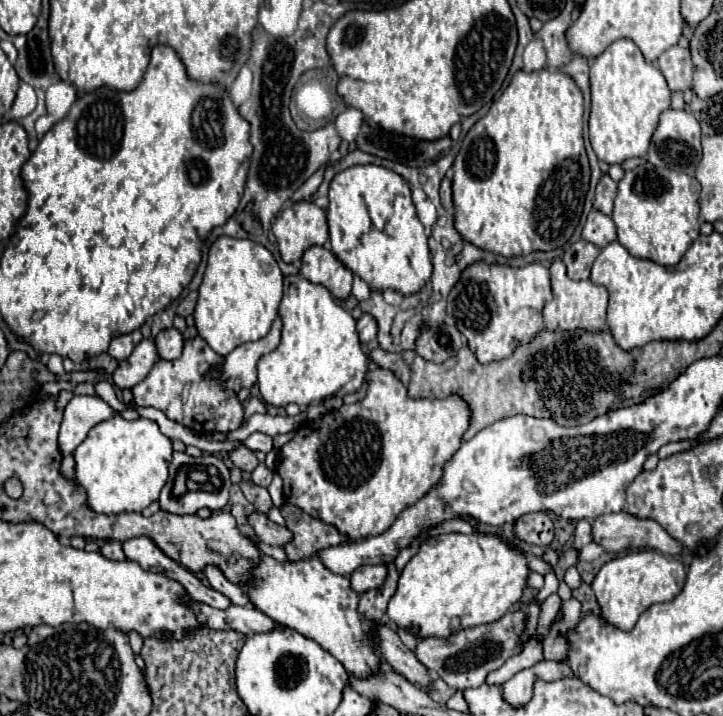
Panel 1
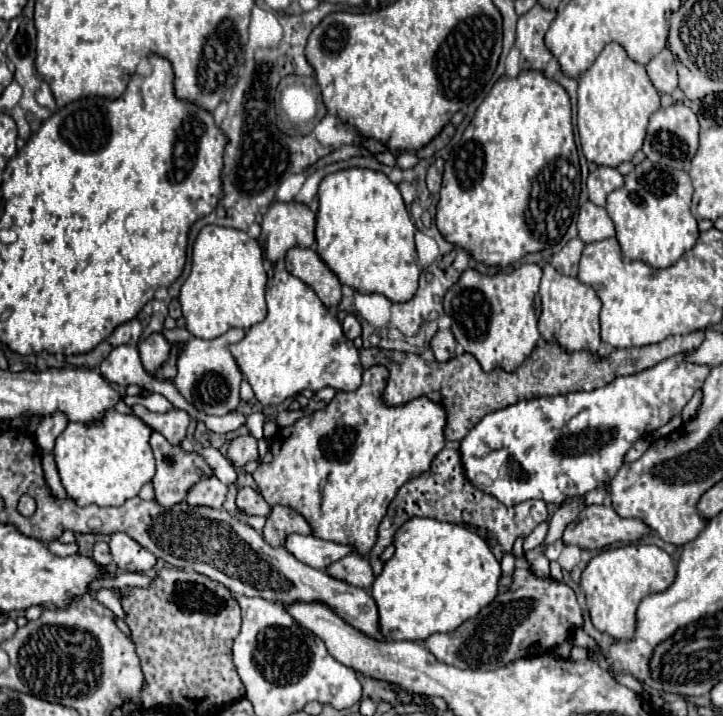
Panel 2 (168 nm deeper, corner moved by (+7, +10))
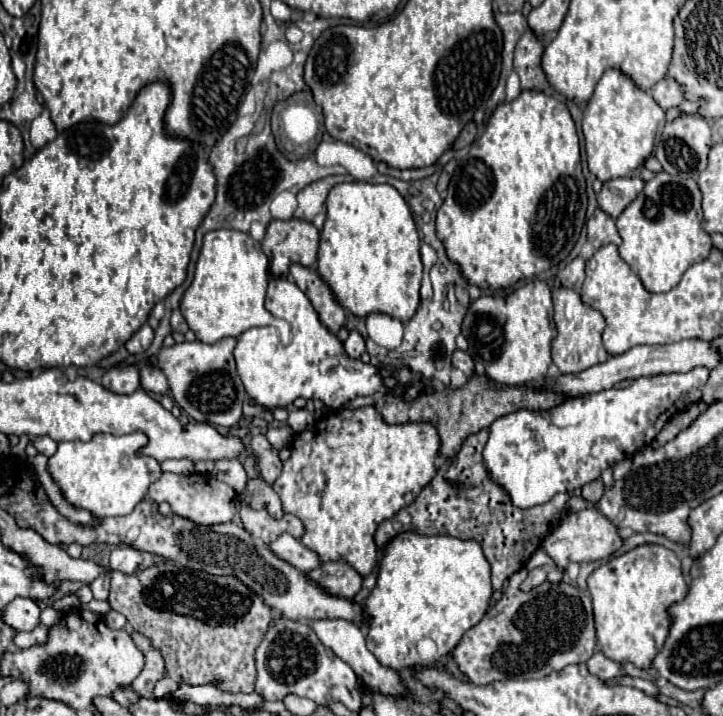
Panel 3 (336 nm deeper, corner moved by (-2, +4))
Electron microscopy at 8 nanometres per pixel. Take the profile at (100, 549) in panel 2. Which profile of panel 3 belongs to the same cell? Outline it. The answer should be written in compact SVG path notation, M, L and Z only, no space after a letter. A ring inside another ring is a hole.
M109 568L105 572L101 572L101 576L97 580L91 582L91 590L93 590L93 596L97 600L107 600L107 592L109 592Z

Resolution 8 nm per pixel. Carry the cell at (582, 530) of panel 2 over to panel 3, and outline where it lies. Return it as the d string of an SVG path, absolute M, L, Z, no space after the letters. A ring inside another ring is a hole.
M585 508L577 514L567 514L561 524L543 540L543 550L555 560L559 568L567 568L569 562L591 562L609 558L613 552L617 552L623 546L623 538L619 536L615 524L605 518L597 508Z

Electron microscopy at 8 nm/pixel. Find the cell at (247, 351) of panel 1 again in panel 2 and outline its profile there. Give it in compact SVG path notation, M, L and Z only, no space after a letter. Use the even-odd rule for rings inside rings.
M232 328L226 334L214 338L214 340L202 340L202 338L190 338L184 342L184 346L178 352L176 358L176 376L172 378L172 384L178 388L178 392L184 396L188 404L192 404L196 410L204 414L214 414L214 416L224 416L228 412L234 412L240 396L240 382L242 382L242 372L238 370L228 344L240 342L244 338L244 330Z

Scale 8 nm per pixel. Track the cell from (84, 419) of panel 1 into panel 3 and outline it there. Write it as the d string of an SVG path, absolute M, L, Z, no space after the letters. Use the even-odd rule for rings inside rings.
M39 436L39 438L35 438L35 440L33 440L33 444L35 444L35 448L37 448L41 454L45 454L47 458L49 458L49 456L53 456L53 454L55 454L55 450L57 450L57 442L55 442L55 440L51 440L49 436Z

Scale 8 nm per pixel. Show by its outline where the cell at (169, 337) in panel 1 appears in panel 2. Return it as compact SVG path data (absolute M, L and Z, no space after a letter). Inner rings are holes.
M152 334L146 340L142 340L138 344L138 352L140 352L140 360L142 366L148 374L158 374L160 366L166 362L166 358L170 356L170 344L164 340L162 334Z

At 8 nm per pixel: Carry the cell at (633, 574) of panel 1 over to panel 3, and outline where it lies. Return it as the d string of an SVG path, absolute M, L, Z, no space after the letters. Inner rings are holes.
M637 546L599 566L587 584L603 654L615 662L633 662L637 668L647 670L667 638L667 608L687 594L681 562L675 552L663 546Z

